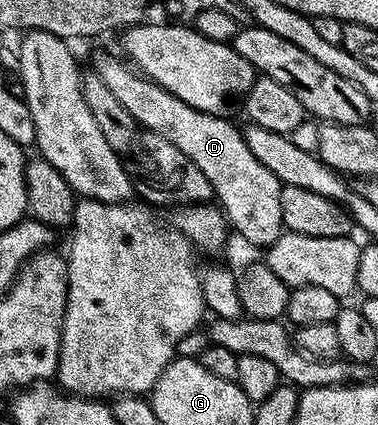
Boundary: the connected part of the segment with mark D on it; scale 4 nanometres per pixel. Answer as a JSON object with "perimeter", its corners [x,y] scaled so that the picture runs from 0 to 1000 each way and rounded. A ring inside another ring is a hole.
{"perimeter":[[[257,127],[241,146],[241,162],[262,179],[262,188],[272,188],[272,198],[283,198],[288,214],[315,233],[315,245],[325,245],[325,254],[336,254],[336,264],[347,264],[365,299],[407,306],[421,320],[452,329],[452,339],[463,339],[463,348],[474,348],[474,358],[492,362],[505,376],[505,386],[516,386],[516,395],[526,395],[526,405],[537,405],[537,414],[548,414],[548,433],[558,433],[571,482],[593,504],[614,548],[619,541],[643,567],[661,569],[669,579],[690,579],[688,584],[709,584],[717,574],[728,574],[728,565],[738,565],[738,555],[754,541],[749,489],[738,482],[749,433],[733,421],[728,405],[717,405],[717,395],[706,395],[701,388],[685,386],[685,376],[675,376],[675,367],[653,348],[640,308],[624,306],[603,287],[603,275],[582,268],[550,268],[505,254],[505,245],[484,245],[484,235],[474,235],[474,226],[452,226],[452,216],[442,216],[429,202],[386,184],[381,174],[347,160],[344,148],[328,134],[307,136],[299,127]]]}

